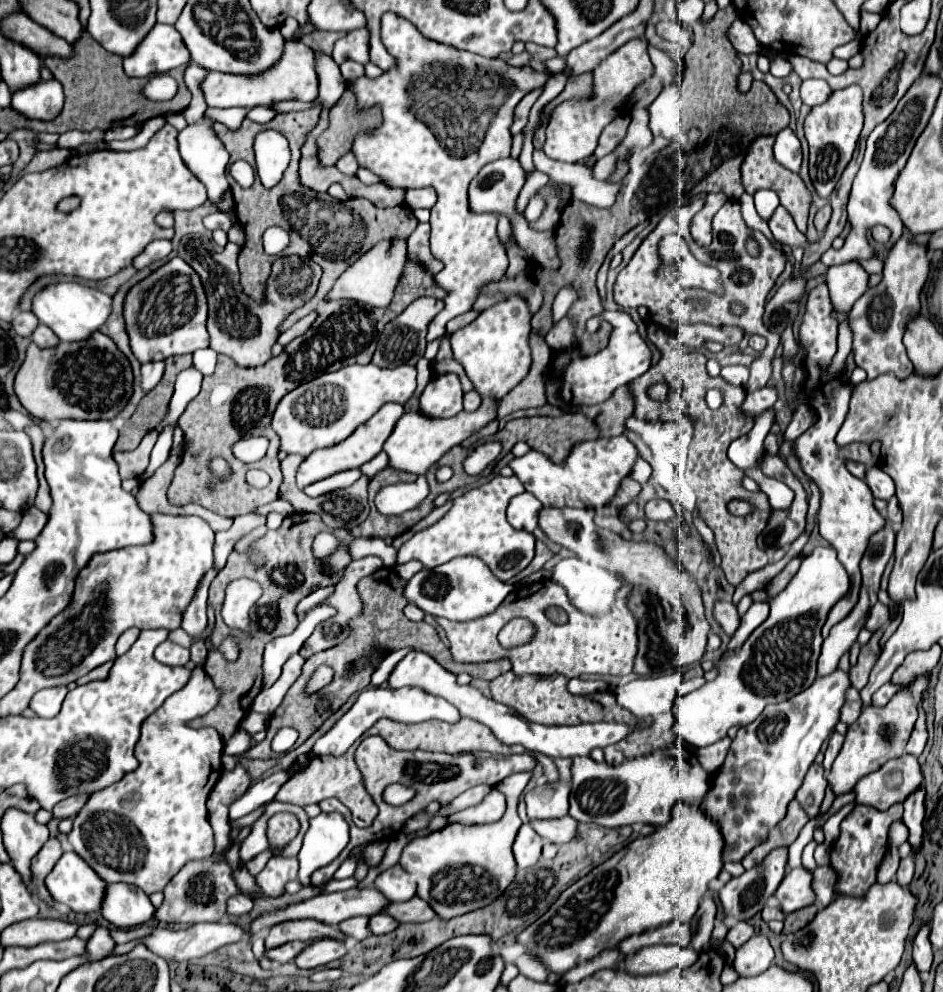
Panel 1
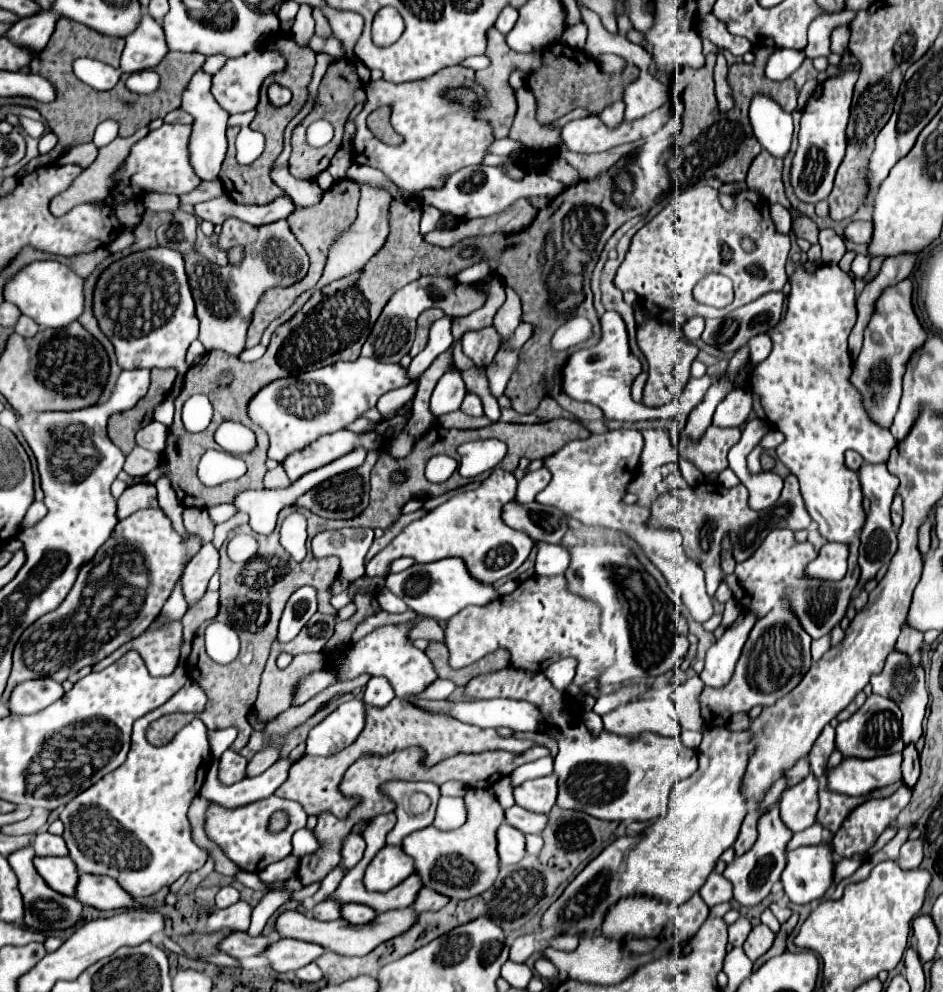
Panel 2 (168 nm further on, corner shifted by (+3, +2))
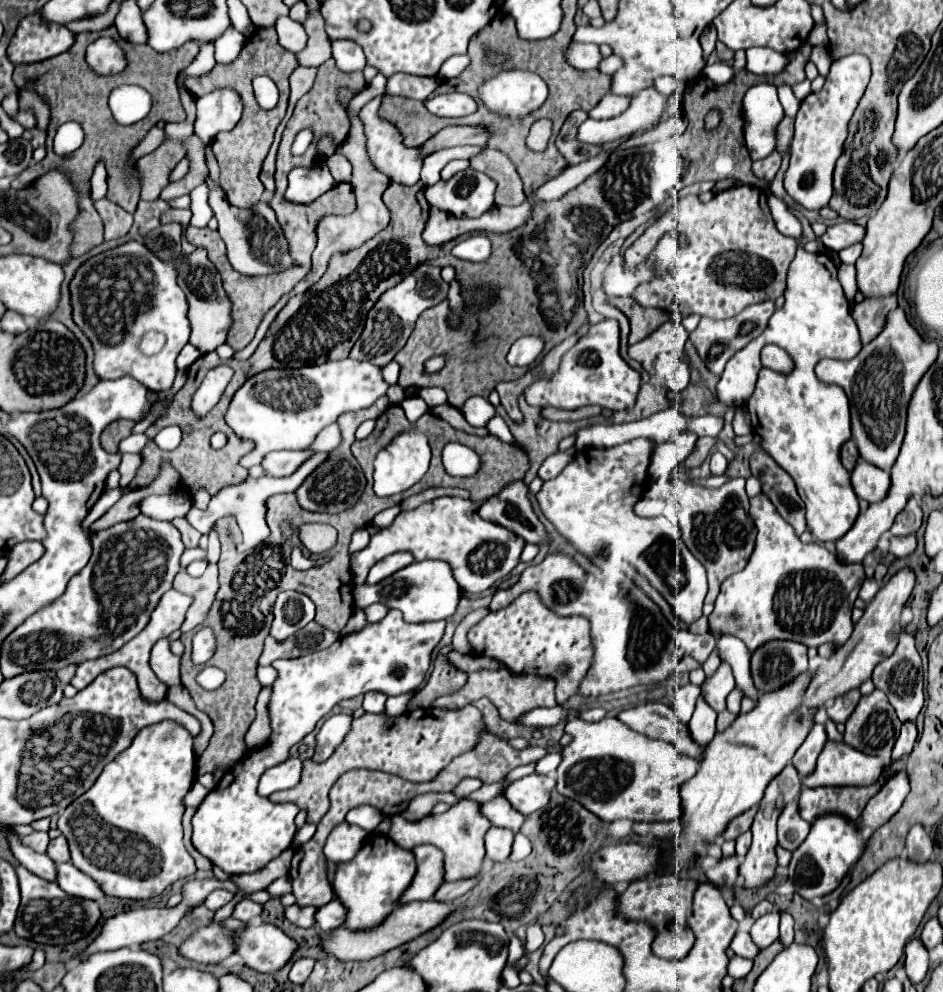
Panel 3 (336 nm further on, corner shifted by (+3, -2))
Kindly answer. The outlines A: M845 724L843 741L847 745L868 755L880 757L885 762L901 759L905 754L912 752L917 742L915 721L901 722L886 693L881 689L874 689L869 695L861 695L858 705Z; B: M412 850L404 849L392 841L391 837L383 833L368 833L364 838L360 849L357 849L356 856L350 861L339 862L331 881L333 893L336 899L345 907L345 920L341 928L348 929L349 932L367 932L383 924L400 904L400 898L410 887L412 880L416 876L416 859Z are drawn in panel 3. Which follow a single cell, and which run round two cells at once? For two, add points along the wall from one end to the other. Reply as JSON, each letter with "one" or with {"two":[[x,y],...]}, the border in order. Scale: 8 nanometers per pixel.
{"A":{"two":[[902,722],[890,752],[891,759]]},"B":"one"}

